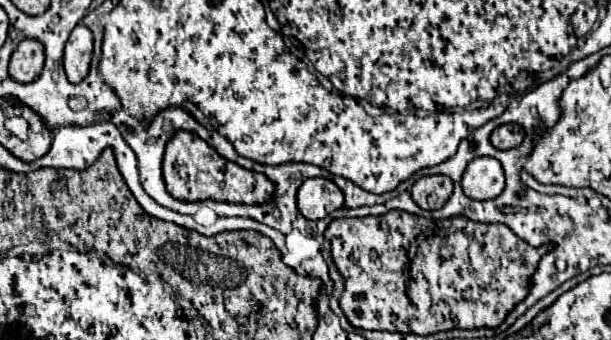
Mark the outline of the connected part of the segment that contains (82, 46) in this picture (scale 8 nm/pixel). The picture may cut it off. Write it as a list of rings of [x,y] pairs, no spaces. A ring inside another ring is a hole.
[[[78,25],[64,51],[64,71],[70,83],[80,83],[90,69],[90,57],[92,57],[92,33],[84,27]]]

